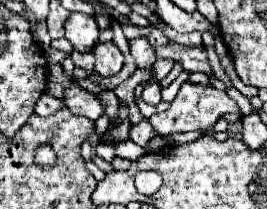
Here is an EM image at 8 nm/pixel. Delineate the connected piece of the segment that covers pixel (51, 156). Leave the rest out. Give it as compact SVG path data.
M41 145L35 149L35 165L41 169L49 169L55 165L55 151L51 145Z

